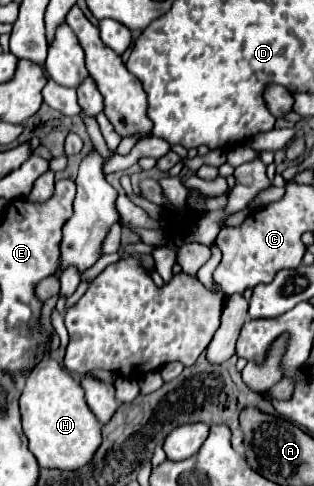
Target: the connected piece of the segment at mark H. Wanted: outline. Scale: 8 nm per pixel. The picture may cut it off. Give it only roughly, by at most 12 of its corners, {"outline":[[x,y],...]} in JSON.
{"outline":[[41,360],[21,394],[41,468],[79,470],[101,446],[81,384]]}

